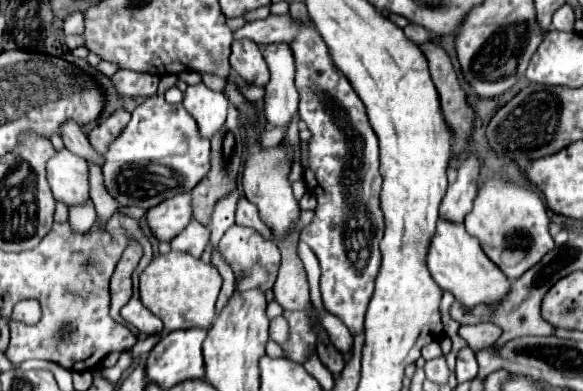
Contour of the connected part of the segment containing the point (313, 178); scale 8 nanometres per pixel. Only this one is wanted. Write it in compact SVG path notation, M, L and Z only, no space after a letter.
M292 16L296 22L298 34L290 42L290 50L296 60L296 88L300 94L300 118L308 124L312 138L308 140L308 166L304 170L304 182L308 192L316 196L318 204L314 210L314 220L302 230L300 240L304 240L320 260L322 278L320 292L322 302L328 312L338 316L352 334L358 334L364 328L364 314L368 302L374 292L376 276L380 272L380 240L384 236L384 214L380 208L380 190L382 190L382 174L378 170L378 138L368 124L366 110L358 94L354 92L348 78L334 66L332 56L328 52L326 42L314 24L304 24L300 18Z

